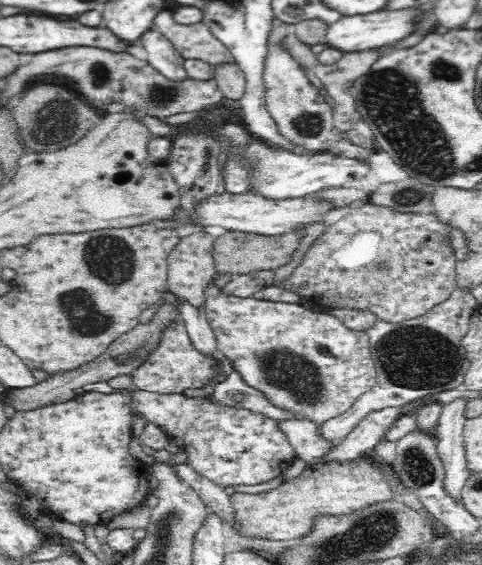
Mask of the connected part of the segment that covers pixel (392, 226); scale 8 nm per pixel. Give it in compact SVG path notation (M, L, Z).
M363 201L363 205L358 207L349 207L348 213L338 220L333 220L333 224L328 226L326 230L316 238L311 246L306 250L303 257L303 262L295 268L296 272L286 278L284 282L278 285L279 288L286 291L292 291L299 296L315 296L320 298L323 296L332 296L332 308L349 308L354 310L368 310L376 315L377 320L382 320L391 323L399 323L416 318L426 314L427 311L432 310L434 306L444 302L450 295L458 288L457 287L457 258L455 252L452 250L452 245L449 243L449 234L452 227L443 223L434 212L428 210L424 213L402 213L402 211L395 211L387 206L380 206L370 202Z

